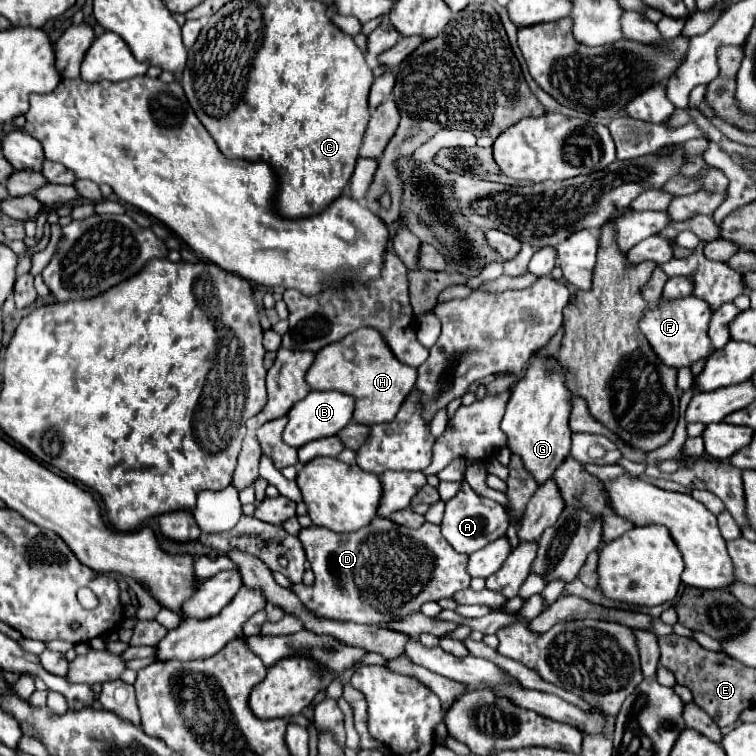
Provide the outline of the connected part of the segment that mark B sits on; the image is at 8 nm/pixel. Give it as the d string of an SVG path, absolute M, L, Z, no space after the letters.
M313 390L311 394L307 394L303 400L299 400L289 410L289 414L287 414L289 422L287 422L285 430L283 430L283 442L293 446L293 448L301 448L311 440L335 436L351 420L353 406L355 406L353 396L347 396L343 392L315 392Z

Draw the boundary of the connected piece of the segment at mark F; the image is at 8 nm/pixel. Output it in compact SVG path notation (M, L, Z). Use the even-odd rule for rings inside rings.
M697 296L677 298L677 302L661 302L659 298L659 302L653 308L649 306L645 310L639 328L647 336L647 340L651 342L653 350L663 360L663 364L681 368L681 366L691 366L695 360L707 358L713 352L713 346L707 336L709 318L711 318L709 304Z

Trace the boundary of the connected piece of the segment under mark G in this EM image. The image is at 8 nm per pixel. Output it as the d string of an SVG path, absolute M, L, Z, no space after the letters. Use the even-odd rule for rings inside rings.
M533 354L531 366L527 368L525 376L515 384L513 396L507 404L501 430L509 438L509 450L513 454L519 454L525 468L531 472L531 476L543 484L547 478L553 476L555 468L569 456L571 448L571 430L569 430L569 414L571 414L571 394L565 386L565 370L559 366L553 366L549 374L545 374L545 362L549 358L555 360L555 356L543 356Z

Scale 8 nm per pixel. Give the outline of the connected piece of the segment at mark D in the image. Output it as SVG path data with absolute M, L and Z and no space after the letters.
M379 516L369 526L357 532L335 534L327 528L309 526L299 532L299 540L305 548L307 560L311 562L311 570L315 572L315 584L313 586L304 586L303 583L293 584L290 590L293 594L297 594L297 598L301 598L305 610L313 610L313 614L321 618L385 626L389 622L407 618L409 614L417 614L421 604L429 600L451 598L455 592L469 588L471 582L467 574L469 556L457 554L457 550L453 550L453 546L449 546L449 542L443 538L441 528L429 522L413 530L397 526L389 518Z

